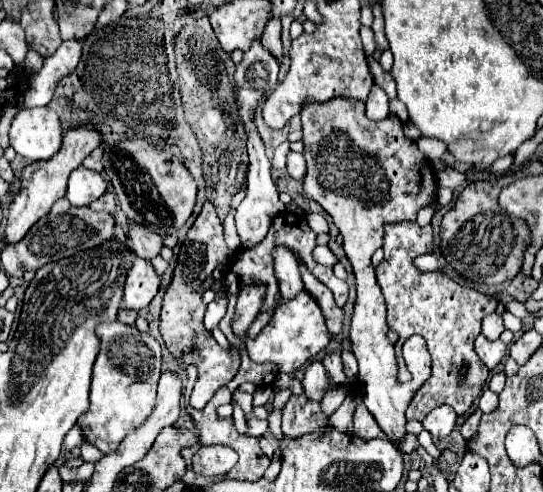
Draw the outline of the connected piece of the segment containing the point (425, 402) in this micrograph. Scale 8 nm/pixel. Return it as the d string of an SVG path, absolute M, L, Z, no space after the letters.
M413 221L385 223L383 231L385 231L383 235L385 259L375 269L375 273L386 303L387 324L389 329L399 336L397 343L394 344L399 361L398 381L404 382L410 379L410 373L402 356L402 346L405 339L415 333L425 337L433 357L433 371L435 371L431 379L416 391L406 410L406 419L423 421L425 415L441 403L451 405L457 411L457 415L463 415L473 405L473 401L481 395L489 375L489 369L483 365L483 361L477 357L473 349L473 341L481 333L483 317L495 313L497 299L469 285L459 285L453 279L447 279L443 273L417 271L417 267L413 265L413 257L431 253L433 231L423 231Z

